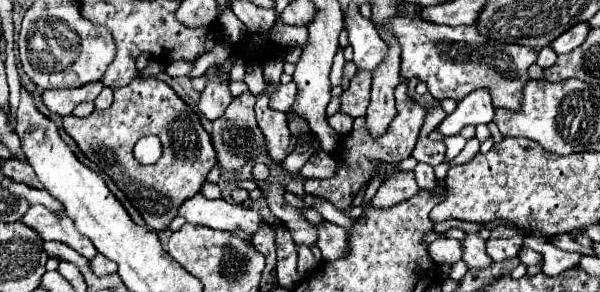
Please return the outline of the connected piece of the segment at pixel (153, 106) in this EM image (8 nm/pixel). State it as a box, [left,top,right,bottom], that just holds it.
[63,78,217,232]

